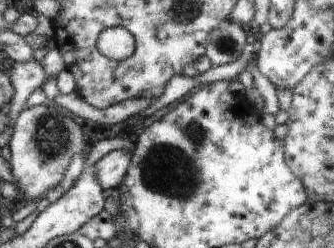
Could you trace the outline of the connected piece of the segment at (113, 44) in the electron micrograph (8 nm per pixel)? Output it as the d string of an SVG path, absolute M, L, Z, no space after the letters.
M116 25L100 33L96 46L101 55L112 60L123 61L133 55L136 41L125 27Z

